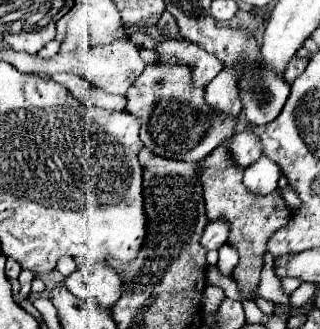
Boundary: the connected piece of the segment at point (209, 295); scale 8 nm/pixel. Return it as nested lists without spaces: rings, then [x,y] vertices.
[[[207,286],[203,294],[203,310],[205,312],[215,312],[219,308],[219,302],[225,298],[223,290],[217,286]]]

